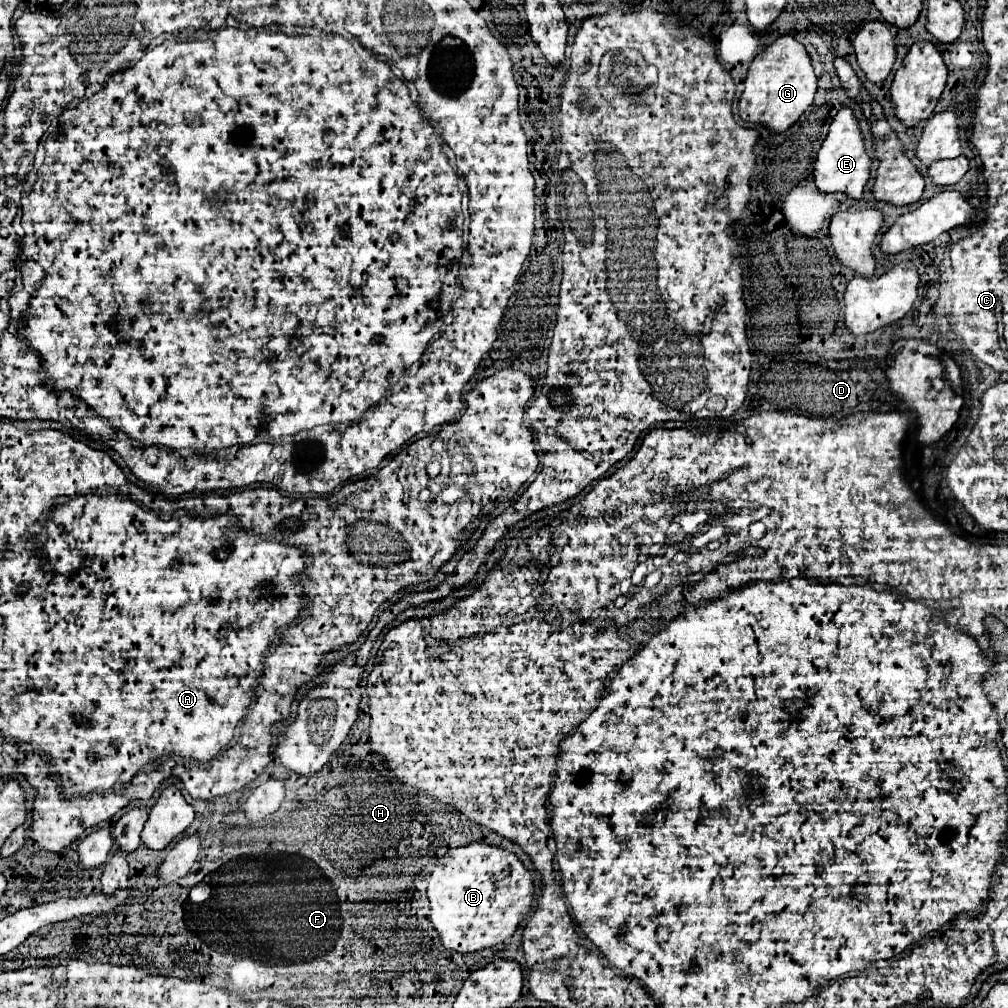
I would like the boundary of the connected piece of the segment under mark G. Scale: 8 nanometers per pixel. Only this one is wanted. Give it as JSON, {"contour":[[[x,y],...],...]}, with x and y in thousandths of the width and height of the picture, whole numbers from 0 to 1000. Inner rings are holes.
{"contour":[[[777,34],[745,62],[739,89],[733,97],[733,115],[741,121],[757,123],[767,131],[777,131],[807,103],[809,89],[811,75],[805,65],[805,56],[789,36]]]}

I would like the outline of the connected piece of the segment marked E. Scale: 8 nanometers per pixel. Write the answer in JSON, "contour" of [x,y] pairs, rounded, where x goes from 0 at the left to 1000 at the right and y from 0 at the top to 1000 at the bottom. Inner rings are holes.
{"contour":[[[834,107],[826,117],[822,133],[811,153],[807,173],[809,173],[811,187],[814,187],[816,190],[838,190],[844,196],[850,198],[856,196],[858,183],[864,175],[864,157],[858,149],[858,137],[852,127],[852,119],[844,107]]]}

